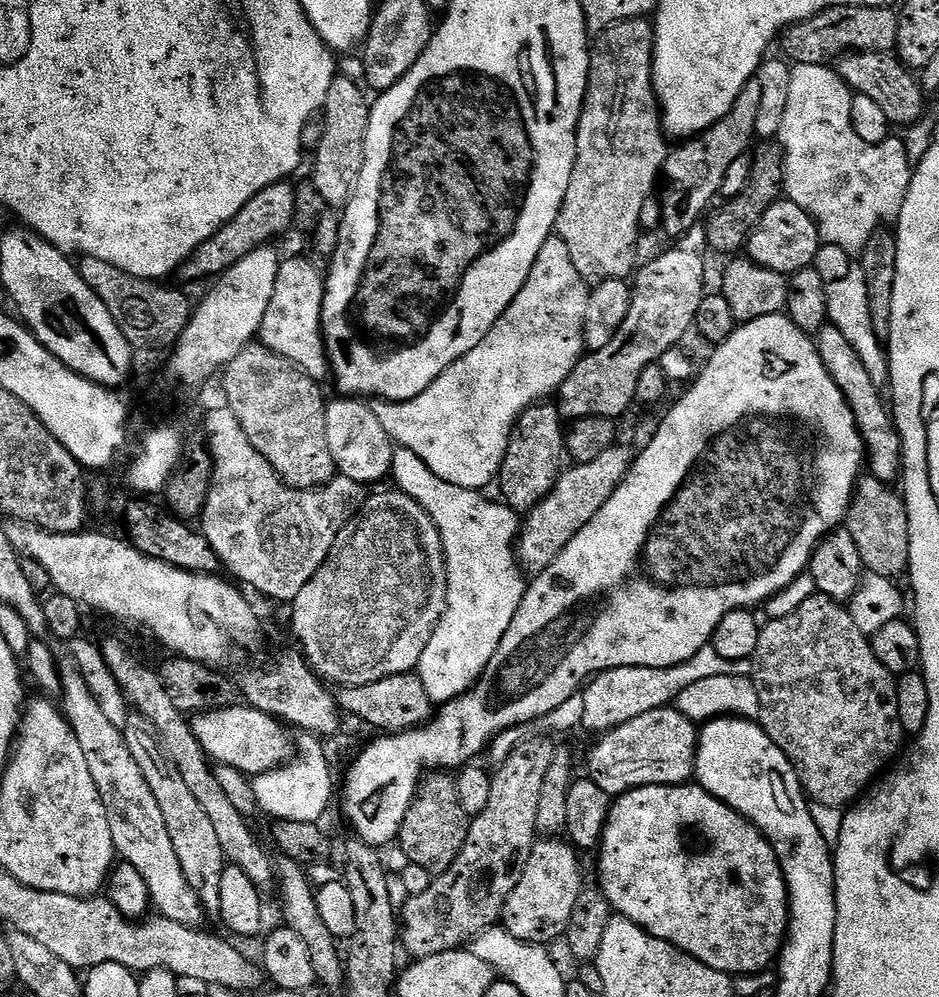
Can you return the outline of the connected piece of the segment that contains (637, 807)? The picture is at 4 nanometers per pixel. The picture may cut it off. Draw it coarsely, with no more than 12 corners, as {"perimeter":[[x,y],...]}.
{"perimeter":[[695,782],[615,797],[613,913],[719,972],[773,967],[776,849]]}

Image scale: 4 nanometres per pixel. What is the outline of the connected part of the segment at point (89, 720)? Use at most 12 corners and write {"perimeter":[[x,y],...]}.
{"perimeter":[[75,658],[62,711],[104,799],[117,857],[151,907],[203,929],[166,818]]}

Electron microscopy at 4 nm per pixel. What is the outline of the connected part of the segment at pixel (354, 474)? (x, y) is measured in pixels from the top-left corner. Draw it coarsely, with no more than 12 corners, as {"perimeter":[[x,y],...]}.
{"perimeter":[[333,399],[326,442],[337,473],[365,486],[392,471],[372,404]]}

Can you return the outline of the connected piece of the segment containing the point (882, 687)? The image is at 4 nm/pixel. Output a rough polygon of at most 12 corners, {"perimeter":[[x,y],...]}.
{"perimeter":[[815,594],[761,627],[758,723],[812,804],[901,755],[897,677]]}

